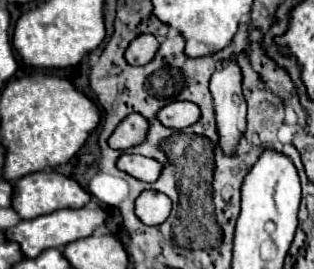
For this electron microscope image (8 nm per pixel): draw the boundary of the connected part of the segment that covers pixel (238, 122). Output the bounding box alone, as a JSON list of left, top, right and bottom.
[210,60,246,156]

